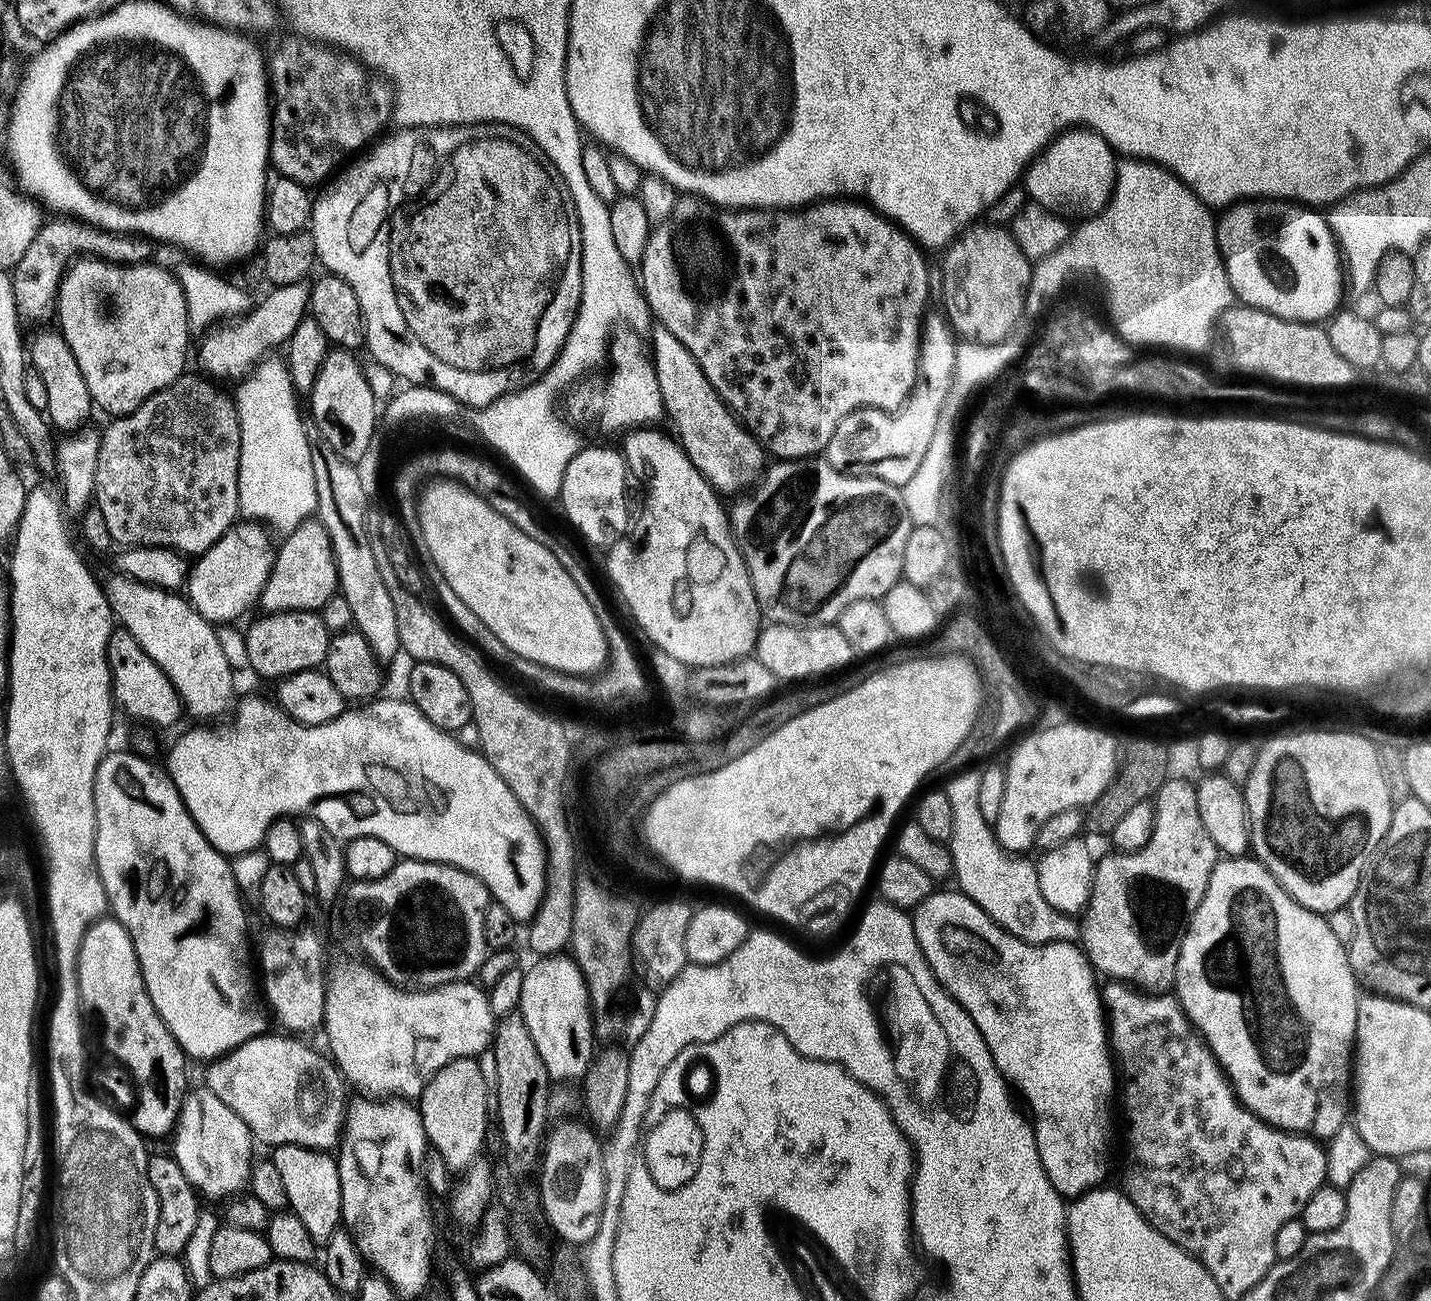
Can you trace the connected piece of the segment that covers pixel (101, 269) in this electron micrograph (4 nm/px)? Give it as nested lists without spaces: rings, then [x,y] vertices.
[[[80,258],[75,261],[61,275],[60,283],[56,290],[56,307],[54,309],[55,319],[60,319],[58,331],[63,336],[74,356],[74,362],[78,364],[78,370],[82,372],[82,378],[88,387],[88,393],[92,395],[93,405],[104,412],[109,412],[109,417],[127,416],[128,413],[142,406],[146,398],[150,398],[154,393],[161,392],[168,388],[175,380],[185,375],[184,363],[188,360],[188,332],[190,325],[188,322],[188,311],[186,310],[186,300],[184,291],[180,289],[179,281],[164,268],[159,268],[156,264],[141,262],[138,264],[110,264],[103,258]]]

